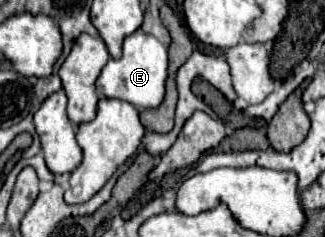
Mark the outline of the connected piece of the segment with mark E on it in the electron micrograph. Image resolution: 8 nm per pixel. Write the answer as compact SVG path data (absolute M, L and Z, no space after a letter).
M136 30L124 40L124 54L120 60L108 60L102 68L102 74L96 82L98 92L104 98L118 98L134 104L138 110L158 108L164 100L164 82L168 68L168 52L166 48L150 34Z

